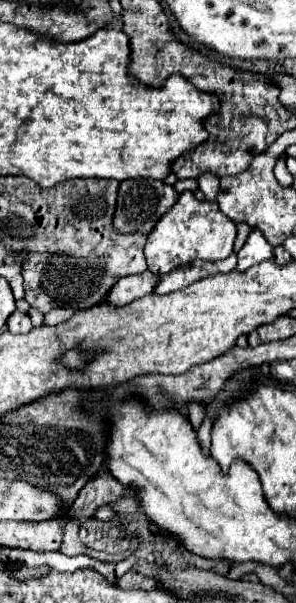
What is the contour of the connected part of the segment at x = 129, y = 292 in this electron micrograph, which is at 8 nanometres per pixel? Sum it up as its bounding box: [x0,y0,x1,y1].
[103,271,157,307]

